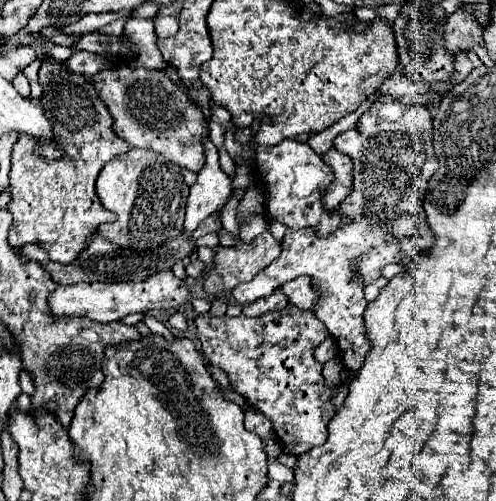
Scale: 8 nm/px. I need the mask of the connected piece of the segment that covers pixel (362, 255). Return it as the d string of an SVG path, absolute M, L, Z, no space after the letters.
M381 95L371 103L357 125L335 137L333 147L353 161L353 189L347 199L337 207L345 223L327 237L319 237L313 227L289 229L281 241L281 255L249 283L243 283L231 291L233 299L241 305L255 303L255 299L271 295L287 281L309 275L321 289L323 297L313 307L313 313L333 335L339 347L339 359L345 369L359 371L371 345L365 339L363 313L367 299L363 297L365 285L381 277L381 269L387 263L413 261L413 257L433 245L433 233L427 229L419 237L399 239L389 233L393 215L423 213L423 201L427 183L437 171L435 153L431 145L431 113L423 105L407 105L391 95Z

